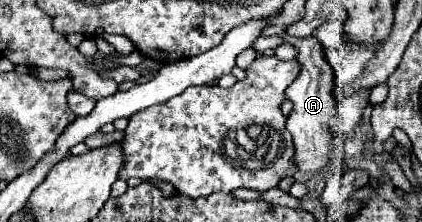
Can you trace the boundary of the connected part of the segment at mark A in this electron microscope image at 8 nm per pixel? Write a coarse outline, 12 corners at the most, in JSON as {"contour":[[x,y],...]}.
{"contour":[[279,34],[301,74],[287,88],[287,130],[301,172],[331,160],[333,70],[317,38]]}

